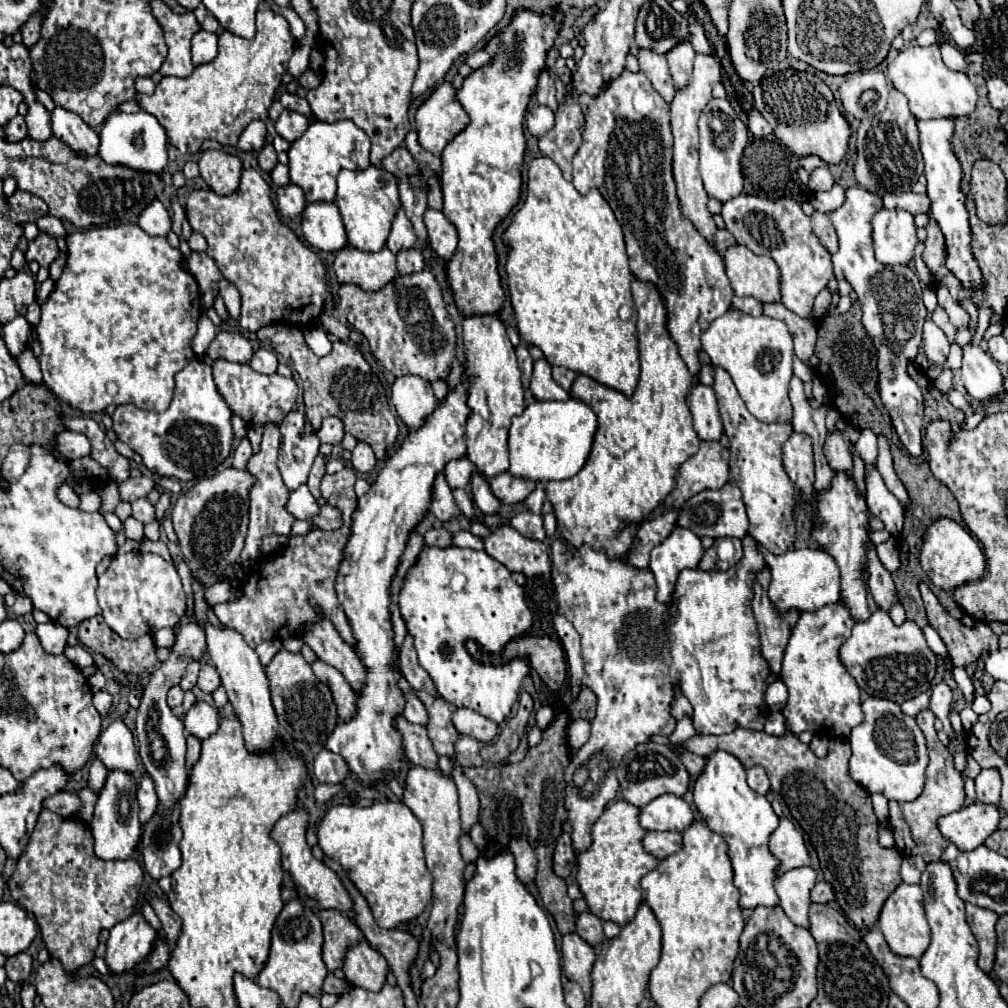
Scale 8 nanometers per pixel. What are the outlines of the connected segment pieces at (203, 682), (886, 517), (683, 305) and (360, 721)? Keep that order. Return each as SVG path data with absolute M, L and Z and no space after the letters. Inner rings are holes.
M203 663L201 669L199 669L199 679L197 679L197 687L205 693L211 693L215 691L217 687L221 685L221 679L219 679L219 673L215 671L213 665L209 663Z
M877 469L871 471L871 475L865 475L865 481L867 481L867 507L871 515L879 517L885 525L885 531L897 537L903 529L903 505L885 487Z
M623 71L619 79L611 81L599 97L581 95L579 103L585 115L583 127L583 145L573 159L573 185L579 193L587 193L591 187L597 187L601 195L609 201L617 221L623 227L629 267L635 277L641 281L651 281L659 287L659 293L665 299L665 307L669 311L667 329L671 337L679 345L679 355L683 357L693 383L699 383L699 351L701 351L701 333L723 313L729 311L733 289L725 275L721 255L707 247L703 237L697 233L695 225L681 213L677 187L671 169L671 153L673 153L673 135L669 127L669 105L663 97L653 89L651 81L643 71L631 73Z
M459 383L453 391L447 393L445 401L435 409L433 415L427 417L425 425L417 431L411 431L403 445L389 457L379 471L377 481L371 485L369 493L359 497L359 505L353 513L353 533L345 545L345 557L339 567L337 577L337 597L345 609L345 615L349 617L353 635L357 639L357 653L361 663L367 667L367 683L361 691L361 697L357 699L357 715L347 723L337 723L331 735L327 737L329 747L341 749L341 757L347 761L349 769L355 773L355 777L361 783L369 783L373 779L385 777L389 771L395 775L399 769L403 769L403 751L399 751L399 733L395 727L391 727L391 715L399 715L403 711L403 693L399 687L395 687L395 679L399 679L399 673L391 669L393 661L397 661L395 645L393 645L393 629L389 623L389 585L395 575L395 567L399 565L399 557L403 553L403 547L407 543L407 535L413 531L413 527L423 519L423 515L429 511L431 505L431 483L437 473L443 471L445 463L451 459L465 457L465 421L471 413L467 407L467 383Z

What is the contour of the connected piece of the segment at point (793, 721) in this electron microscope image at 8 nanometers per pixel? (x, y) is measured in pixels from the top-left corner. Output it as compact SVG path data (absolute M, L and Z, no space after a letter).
M845 601L825 605L819 611L801 611L785 647L781 667L781 679L789 689L783 715L787 717L787 727L791 733L799 735L803 731L811 731L811 705L817 705L813 731L821 737L847 739L851 727L863 721L863 711L859 707L861 691L839 659L839 649L845 639L851 637L853 625L855 619L851 617Z

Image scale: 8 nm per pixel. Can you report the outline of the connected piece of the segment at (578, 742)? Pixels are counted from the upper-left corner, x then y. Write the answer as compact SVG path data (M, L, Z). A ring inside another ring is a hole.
M579 719L579 721L571 721L567 725L567 743L573 747L573 749L579 749L587 743L589 739L589 729L591 729L591 723L587 719Z

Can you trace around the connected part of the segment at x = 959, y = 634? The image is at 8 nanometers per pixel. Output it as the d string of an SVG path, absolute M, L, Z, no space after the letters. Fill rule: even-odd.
M925 583L919 585L919 591L925 601L929 625L941 635L955 667L967 667L967 665L975 663L983 651L997 649L999 637L985 623L979 623L977 627L969 629L961 621L953 619L945 611L945 607L941 607L939 599Z

